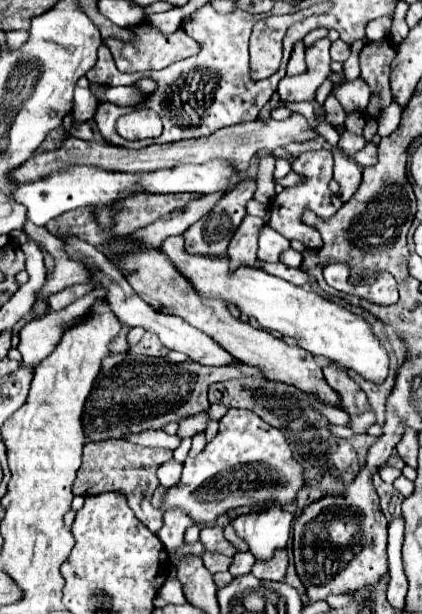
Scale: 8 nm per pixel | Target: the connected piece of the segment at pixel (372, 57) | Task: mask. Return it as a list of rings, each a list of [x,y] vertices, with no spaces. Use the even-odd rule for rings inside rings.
[[[386,40],[368,42],[360,52],[360,76],[370,84],[370,90],[378,90],[382,94],[382,108],[386,108],[392,100],[390,92],[390,64],[396,56],[392,40],[384,46]]]

